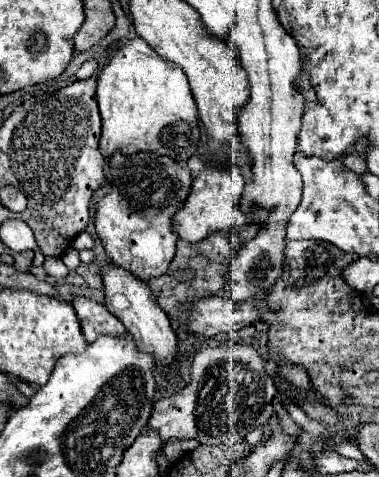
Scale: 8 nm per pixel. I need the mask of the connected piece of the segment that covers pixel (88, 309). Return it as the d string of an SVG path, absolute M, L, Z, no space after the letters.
M83 296L75 298L71 304L79 316L81 330L83 330L87 344L91 344L93 340L97 340L97 336L103 336L103 334L109 334L109 336L127 334L125 326L105 306Z

